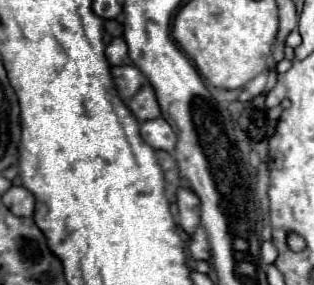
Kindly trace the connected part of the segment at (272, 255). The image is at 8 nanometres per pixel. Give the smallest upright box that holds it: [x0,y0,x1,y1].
[261,240,277,264]

